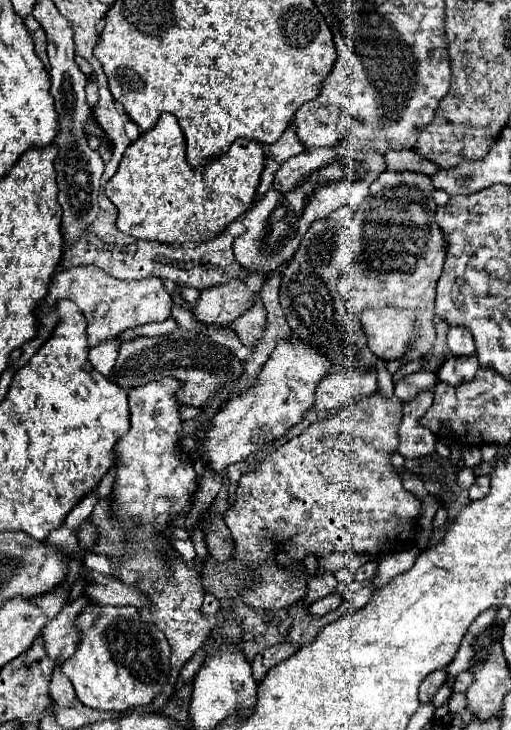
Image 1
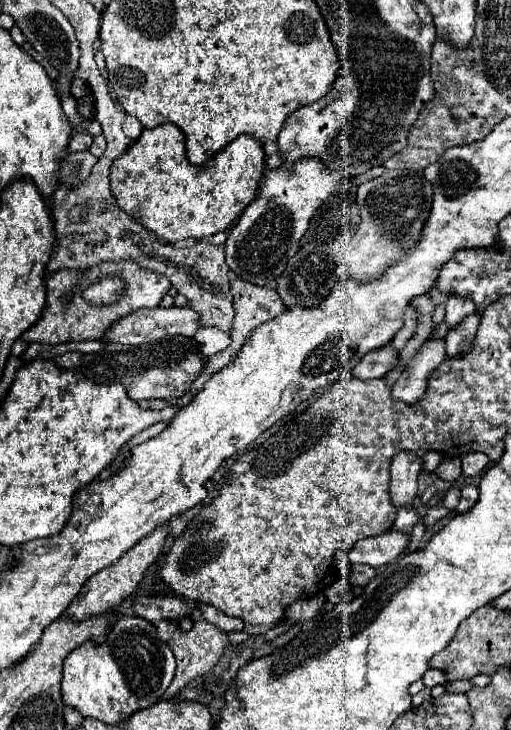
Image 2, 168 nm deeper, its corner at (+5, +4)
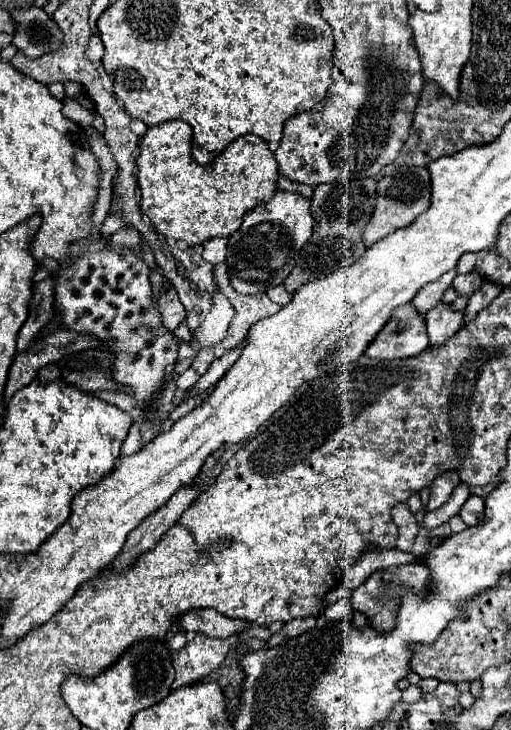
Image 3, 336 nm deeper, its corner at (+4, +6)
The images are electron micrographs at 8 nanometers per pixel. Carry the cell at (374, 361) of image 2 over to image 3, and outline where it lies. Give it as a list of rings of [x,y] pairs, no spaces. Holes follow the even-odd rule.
[[[409,301],[409,305],[401,305],[401,309],[393,311],[393,317],[389,317],[385,329],[371,341],[365,355],[379,361],[393,361],[415,357],[427,347],[425,319]]]

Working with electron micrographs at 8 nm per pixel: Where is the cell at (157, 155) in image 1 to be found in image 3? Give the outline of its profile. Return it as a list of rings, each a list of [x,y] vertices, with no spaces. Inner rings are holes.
[[[169,121],[147,129],[141,139],[141,155],[137,157],[141,209],[161,235],[183,239],[191,247],[213,237],[229,237],[235,233],[247,211],[267,203],[275,195],[279,179],[273,151],[257,135],[235,139],[209,165],[193,161],[192,145],[191,126],[183,121]]]

